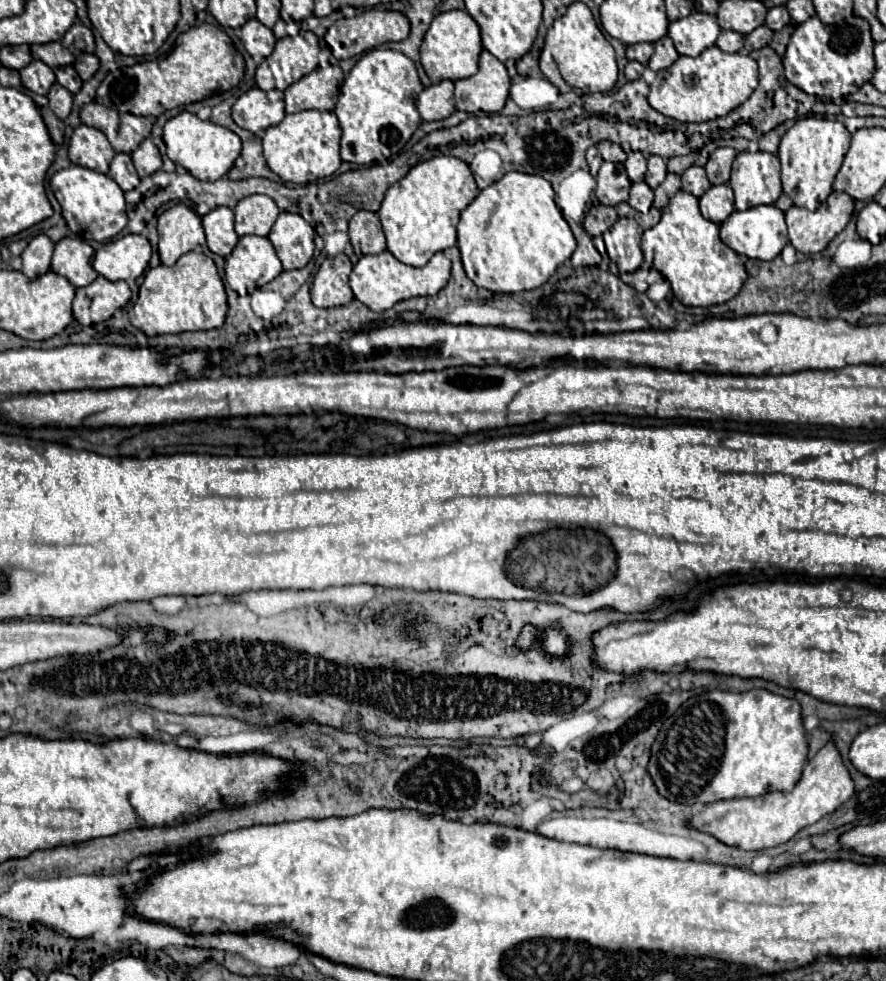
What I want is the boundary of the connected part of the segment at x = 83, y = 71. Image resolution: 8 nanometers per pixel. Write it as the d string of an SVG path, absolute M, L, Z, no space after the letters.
M78 54L74 62L74 70L82 80L90 80L98 70L98 58L94 54Z

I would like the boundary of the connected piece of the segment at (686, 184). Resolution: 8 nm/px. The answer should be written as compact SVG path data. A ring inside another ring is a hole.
M692 166L682 174L682 190L688 194L694 194L696 198L700 198L710 186L712 184L706 178L706 172L702 166Z

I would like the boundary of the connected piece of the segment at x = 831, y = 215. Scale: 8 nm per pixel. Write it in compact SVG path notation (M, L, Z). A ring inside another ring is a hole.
M832 192L828 196L828 200L814 212L806 210L806 208L800 208L800 206L792 206L788 212L786 212L786 224L788 224L788 238L790 238L790 244L802 252L802 254L816 254L816 252L822 252L828 242L844 230L844 226L850 222L852 218L852 212L854 212L854 200L846 194L846 192Z

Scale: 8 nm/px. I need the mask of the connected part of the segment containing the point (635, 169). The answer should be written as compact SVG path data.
M630 152L627 154L626 172L628 172L628 178L632 182L642 182L644 180L644 174L646 174L646 156L642 152Z

